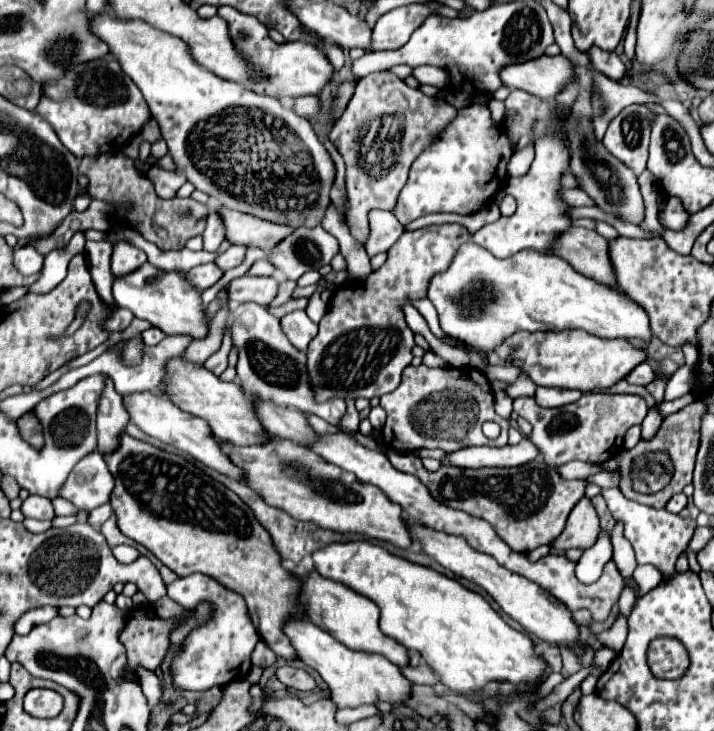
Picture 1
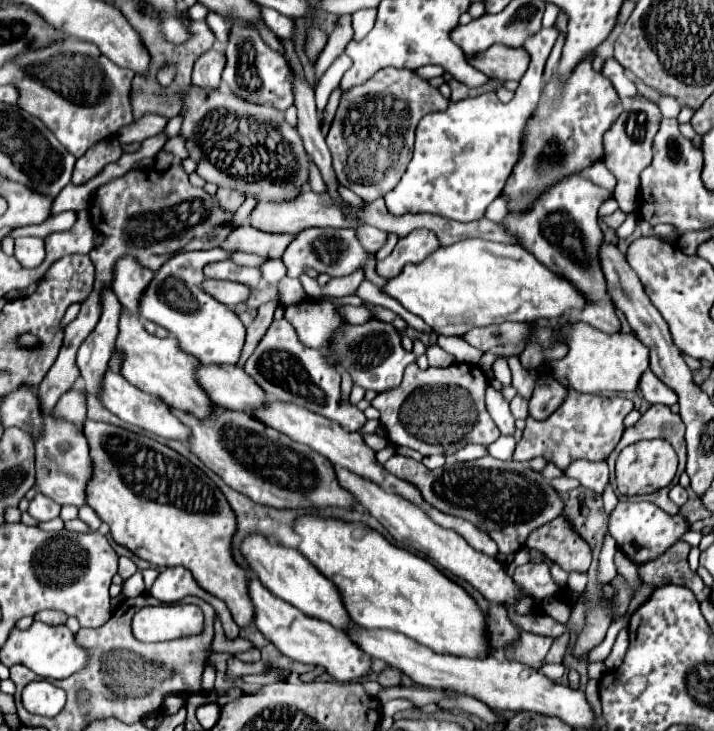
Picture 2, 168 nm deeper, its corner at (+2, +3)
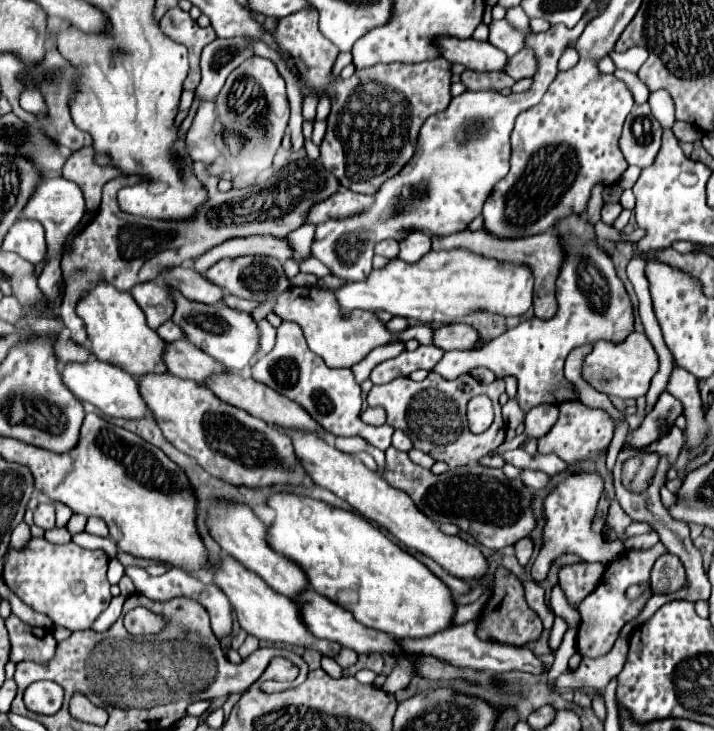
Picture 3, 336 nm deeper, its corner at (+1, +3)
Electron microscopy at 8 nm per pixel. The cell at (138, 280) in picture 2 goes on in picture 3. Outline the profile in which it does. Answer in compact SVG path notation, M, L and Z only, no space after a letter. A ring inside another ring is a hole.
M163 276L157 277L154 281L138 283L136 287L132 287L130 295L134 295L136 303L144 311L148 327L156 329L158 325L172 317L174 307L172 299L168 297Z

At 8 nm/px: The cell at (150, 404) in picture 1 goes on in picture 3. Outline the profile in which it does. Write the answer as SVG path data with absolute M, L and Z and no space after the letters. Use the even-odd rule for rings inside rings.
M92 359L86 363L66 363L66 367L62 371L62 381L80 401L88 401L88 403L96 405L102 413L106 413L110 417L144 419L144 417L152 415L152 411L144 403L144 397L140 395L138 383L122 369L118 369L110 363L104 363L100 359Z

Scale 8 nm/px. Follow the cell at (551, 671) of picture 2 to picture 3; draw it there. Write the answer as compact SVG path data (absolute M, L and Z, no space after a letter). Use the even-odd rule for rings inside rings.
M662 543L654 545L648 551L626 551L616 563L606 565L606 571L602 575L602 581L598 583L598 587L584 599L584 603L580 603L578 611L580 611L581 622L577 632L577 652L584 658L596 658L606 655L612 649L612 643L618 639L620 629L638 617L638 613L642 611L644 603L648 601L648 597L652 595L652 591L648 589L644 593L644 597L640 597L638 601L628 601L626 599L626 589L630 585L636 583L648 583L650 579L650 569L654 565L654 561L664 555L666 549Z

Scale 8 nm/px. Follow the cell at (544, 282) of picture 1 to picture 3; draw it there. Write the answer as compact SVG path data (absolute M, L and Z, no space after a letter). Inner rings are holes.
M468 249L428 251L416 263L392 259L384 269L374 269L366 281L346 283L340 287L336 291L336 299L344 313L350 313L356 307L364 311L384 309L392 315L416 319L420 323L444 325L480 311L502 317L524 315L534 303L534 279L528 267L520 267L518 263L500 263Z

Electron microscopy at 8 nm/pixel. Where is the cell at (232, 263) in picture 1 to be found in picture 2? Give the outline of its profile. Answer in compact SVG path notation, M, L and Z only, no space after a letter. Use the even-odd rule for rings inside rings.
M235 253L231 259L235 263L239 263L239 265L249 265L249 267L259 267L268 260L267 258L259 257L259 255L253 255L253 253Z

